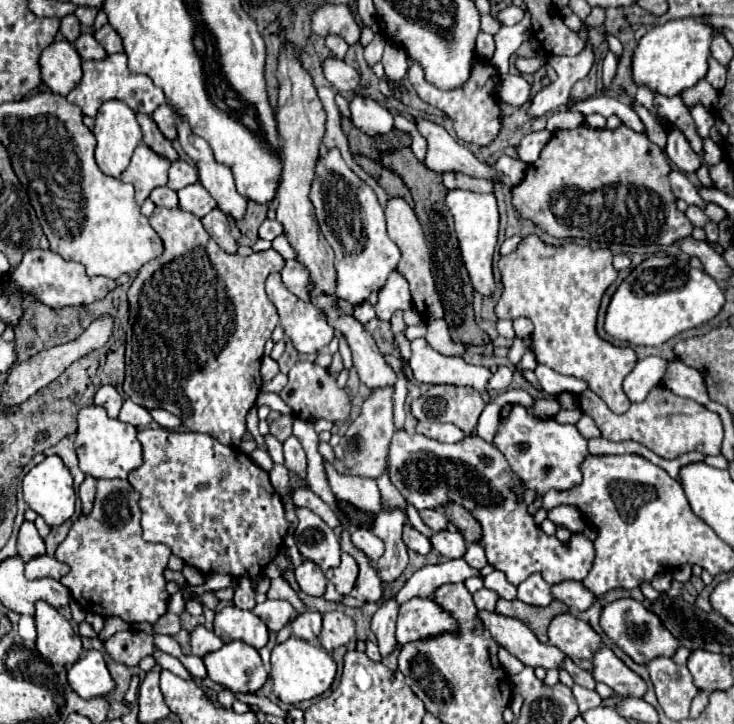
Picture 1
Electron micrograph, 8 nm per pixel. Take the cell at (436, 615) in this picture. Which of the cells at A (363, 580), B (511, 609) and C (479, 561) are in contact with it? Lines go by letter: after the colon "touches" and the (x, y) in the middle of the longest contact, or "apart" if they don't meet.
A: apart
B: apart
C: apart

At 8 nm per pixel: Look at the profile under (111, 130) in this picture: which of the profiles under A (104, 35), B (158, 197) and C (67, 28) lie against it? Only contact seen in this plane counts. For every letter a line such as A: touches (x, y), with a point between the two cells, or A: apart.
A: apart
B: apart
C: apart

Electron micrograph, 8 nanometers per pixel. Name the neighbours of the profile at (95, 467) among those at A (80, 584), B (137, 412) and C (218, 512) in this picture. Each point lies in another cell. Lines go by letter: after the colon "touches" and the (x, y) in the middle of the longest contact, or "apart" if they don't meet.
A: touches (112, 478)
B: touches (128, 422)
C: touches (142, 454)

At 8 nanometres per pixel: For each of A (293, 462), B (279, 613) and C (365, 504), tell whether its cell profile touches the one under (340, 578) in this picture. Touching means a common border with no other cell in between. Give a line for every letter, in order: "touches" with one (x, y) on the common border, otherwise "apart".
A: apart
B: apart
C: apart

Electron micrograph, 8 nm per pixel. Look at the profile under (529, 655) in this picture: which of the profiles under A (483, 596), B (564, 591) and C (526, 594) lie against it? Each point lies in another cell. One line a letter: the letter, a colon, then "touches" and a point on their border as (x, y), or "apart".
A: touches (486, 610)
B: apart
C: apart

